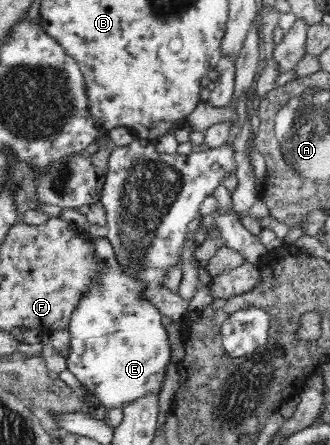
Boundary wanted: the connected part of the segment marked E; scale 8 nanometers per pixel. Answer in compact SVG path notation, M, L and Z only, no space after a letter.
M97 237L94 241L95 252L93 258L97 262L103 262L103 270L99 272L98 280L95 280L91 292L77 305L73 311L68 328L70 332L71 354L66 358L68 370L84 384L90 394L98 398L100 404L107 408L123 408L125 402L131 402L133 398L139 398L141 394L147 394L151 390L162 390L164 375L167 365L172 358L172 350L168 342L168 333L161 322L162 314L159 309L145 301L145 297L139 295L146 287L143 282L130 278L121 265L117 263L117 255L113 251L109 238Z

